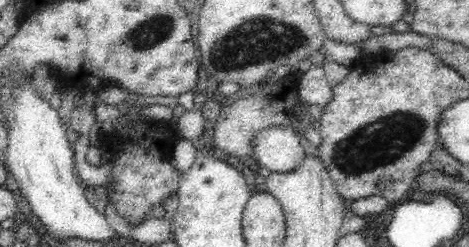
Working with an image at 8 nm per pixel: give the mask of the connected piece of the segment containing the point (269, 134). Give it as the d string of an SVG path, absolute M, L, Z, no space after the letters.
M266 127L253 136L251 143L255 168L261 167L270 173L286 174L298 170L306 154L300 136L290 127Z

